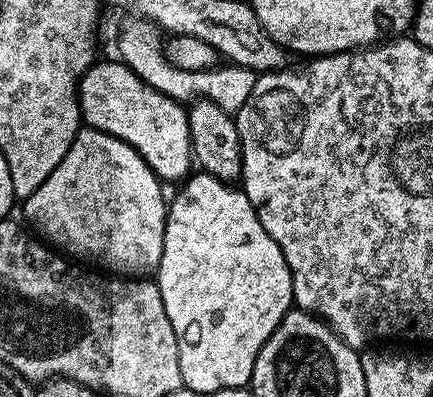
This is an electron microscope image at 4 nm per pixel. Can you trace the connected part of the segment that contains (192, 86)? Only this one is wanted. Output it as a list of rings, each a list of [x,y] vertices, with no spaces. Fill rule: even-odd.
[[[131,19],[123,25],[119,33],[119,53],[124,65],[128,65],[135,74],[157,91],[169,95],[180,103],[190,103],[200,99],[217,103],[225,112],[232,115],[245,107],[245,99],[249,99],[255,86],[257,76],[254,69],[246,69],[230,63],[209,71],[181,71],[167,61],[163,53],[164,38],[158,25],[146,19]],[[160,36],[160,37],[159,37]],[[224,68],[224,69],[223,69]]]

